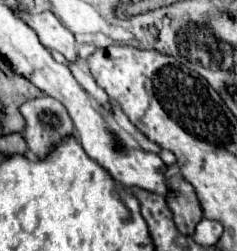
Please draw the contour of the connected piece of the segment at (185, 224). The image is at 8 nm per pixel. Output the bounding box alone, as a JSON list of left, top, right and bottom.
[166,177,204,235]

